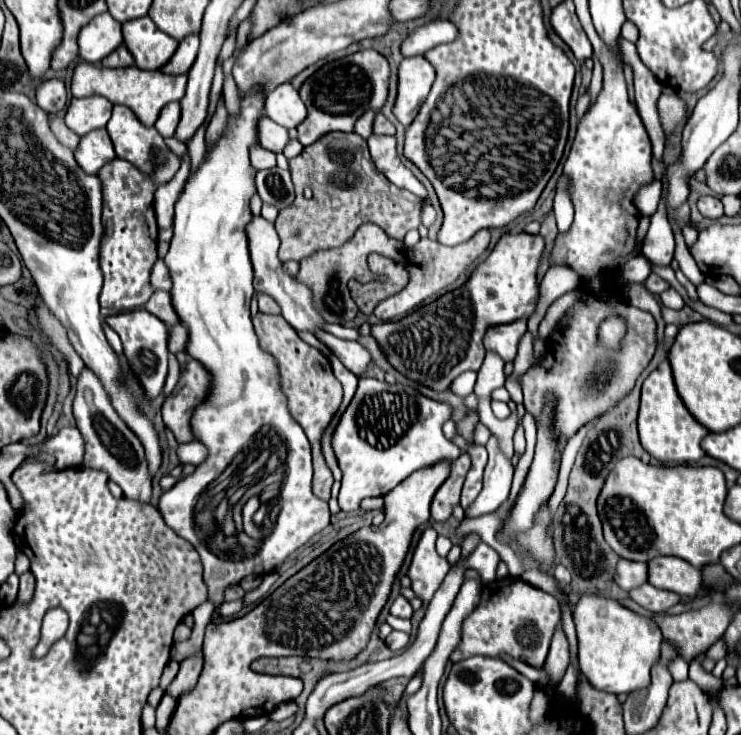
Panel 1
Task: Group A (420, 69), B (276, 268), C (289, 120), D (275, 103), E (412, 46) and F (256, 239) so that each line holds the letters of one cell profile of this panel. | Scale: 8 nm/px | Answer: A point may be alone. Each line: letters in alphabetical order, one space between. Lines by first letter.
A
B F
C D
E

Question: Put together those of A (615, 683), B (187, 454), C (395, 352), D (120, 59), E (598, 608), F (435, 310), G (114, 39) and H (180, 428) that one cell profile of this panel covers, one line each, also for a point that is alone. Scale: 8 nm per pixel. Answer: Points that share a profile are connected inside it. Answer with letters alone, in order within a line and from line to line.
A E
B
C F
D
G
H

